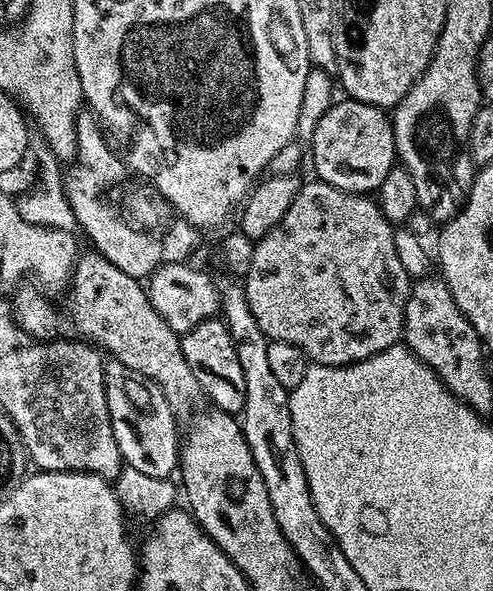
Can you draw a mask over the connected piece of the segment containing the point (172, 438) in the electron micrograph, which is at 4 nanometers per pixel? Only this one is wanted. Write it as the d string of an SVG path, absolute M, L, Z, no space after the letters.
M115 358L105 361L104 387L112 434L115 436L115 443L119 446L122 462L128 467L136 467L145 475L161 479L170 478L178 470L180 464L179 429L177 433L176 414L171 411L162 389L153 380L147 379L139 371L132 370L131 367L127 367Z

